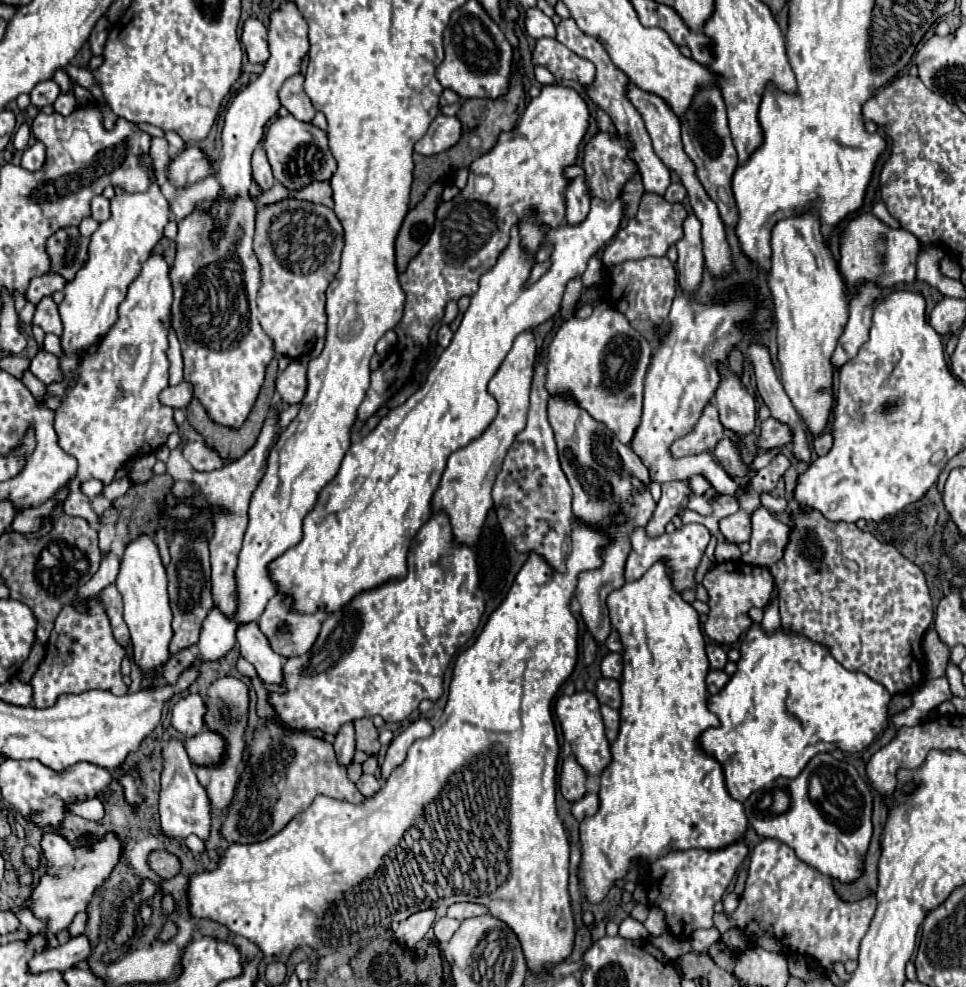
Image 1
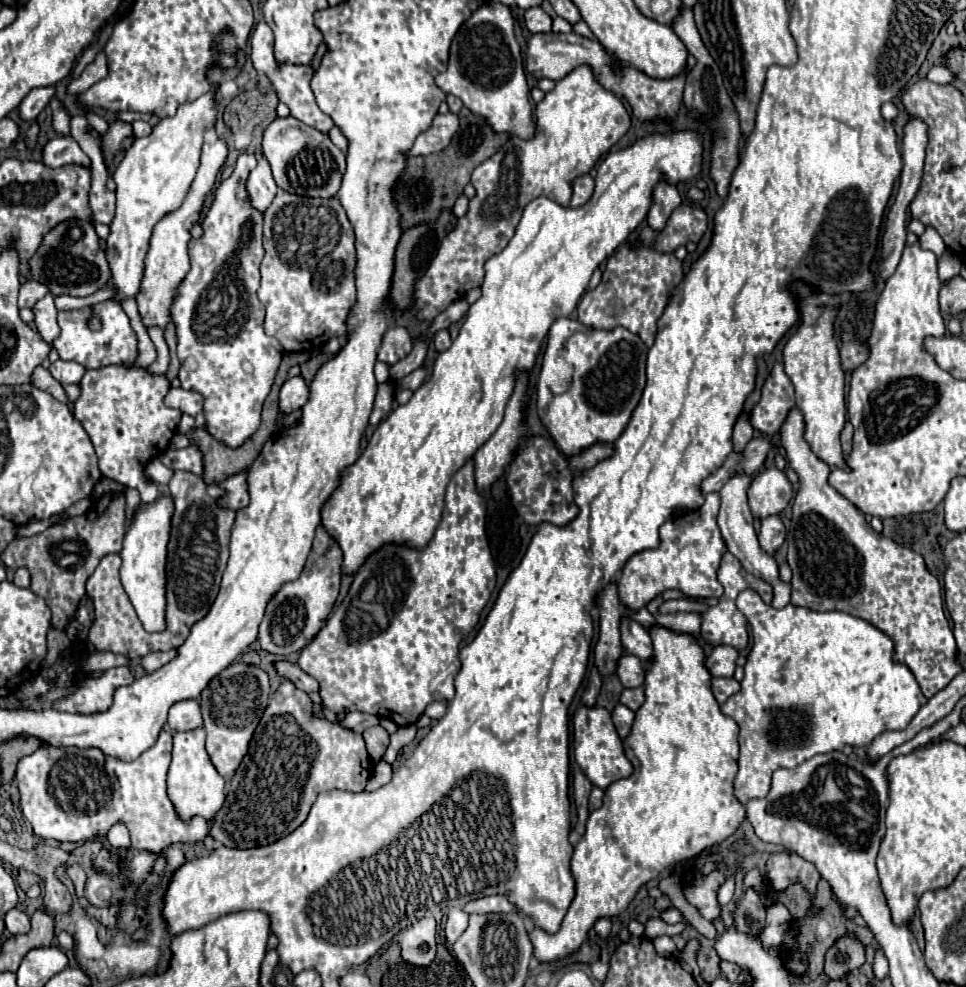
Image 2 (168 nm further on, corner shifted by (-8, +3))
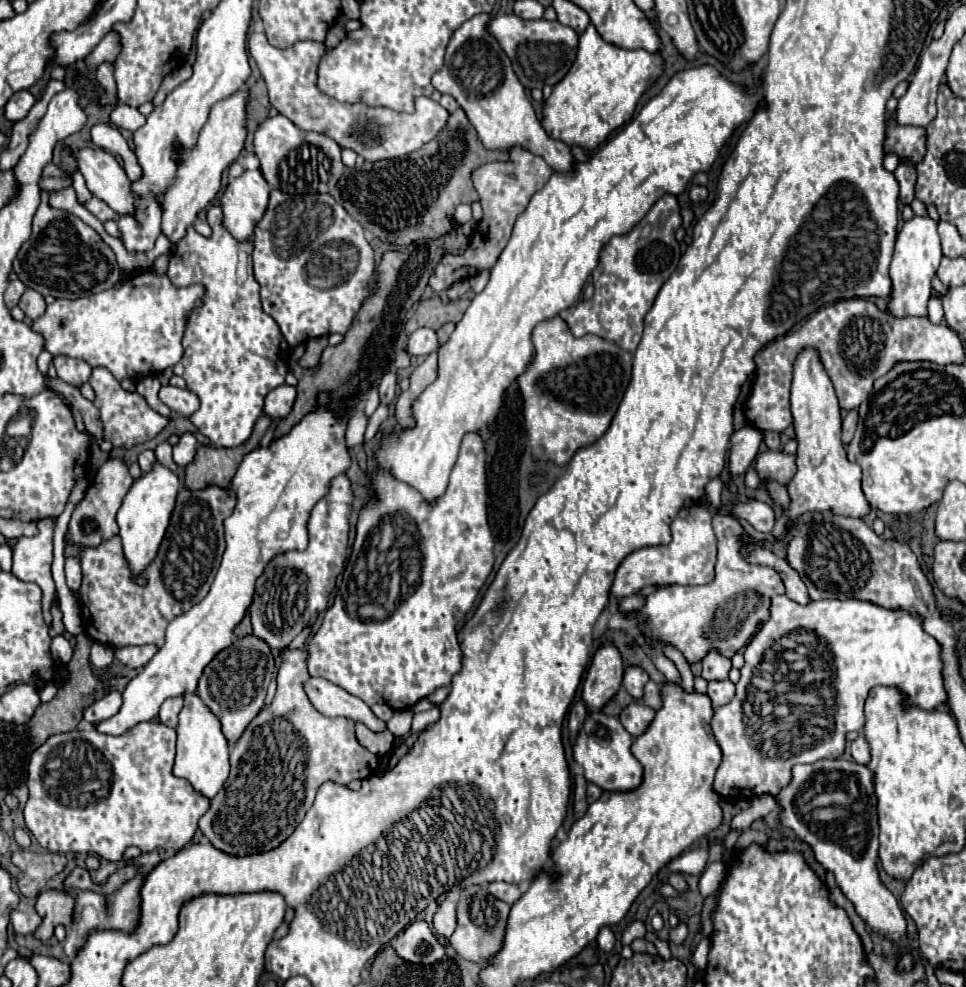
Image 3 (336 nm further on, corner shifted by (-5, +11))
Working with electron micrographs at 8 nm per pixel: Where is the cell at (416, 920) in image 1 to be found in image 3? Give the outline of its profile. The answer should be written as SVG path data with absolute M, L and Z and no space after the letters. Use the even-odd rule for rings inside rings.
M415 921L393 939L395 953L417 965L433 965L445 957L445 947L437 941L425 921Z

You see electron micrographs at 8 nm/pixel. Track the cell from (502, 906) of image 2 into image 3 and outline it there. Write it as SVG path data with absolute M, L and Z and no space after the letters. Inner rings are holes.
M493 881L493 883L489 883L489 893L493 897L509 903L509 905L513 905L521 897L519 887L513 885L513 883L505 883L505 881Z

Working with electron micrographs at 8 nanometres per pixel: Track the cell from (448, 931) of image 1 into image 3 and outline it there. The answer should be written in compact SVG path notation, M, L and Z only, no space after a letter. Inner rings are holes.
M445 899L439 909L435 911L433 915L433 927L437 929L439 935L443 935L445 939L449 939L455 931L455 925L457 925L457 917L455 917L455 903Z

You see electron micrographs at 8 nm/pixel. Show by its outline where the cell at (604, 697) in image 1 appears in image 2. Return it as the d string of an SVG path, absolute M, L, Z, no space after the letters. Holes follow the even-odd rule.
M634 687L634 689L624 689L620 693L620 703L626 705L628 709L636 711L640 707L640 703L644 703L644 689L642 687Z

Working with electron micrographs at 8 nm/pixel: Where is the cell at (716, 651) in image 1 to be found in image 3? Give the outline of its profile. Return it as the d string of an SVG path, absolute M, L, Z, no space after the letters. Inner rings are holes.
M711 651L703 659L701 677L705 681L723 681L723 679L727 679L727 673L729 671L731 671L731 661L725 659L723 655L717 655L717 651Z

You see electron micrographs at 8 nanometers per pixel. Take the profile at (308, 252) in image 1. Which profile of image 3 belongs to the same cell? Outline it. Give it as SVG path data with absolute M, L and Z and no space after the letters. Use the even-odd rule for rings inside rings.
M271 191L269 207L255 227L253 245L255 279L261 285L263 311L277 321L291 347L313 337L349 331L355 315L369 297L369 285L375 275L375 253L365 239L363 227L331 195L291 197L281 191Z

